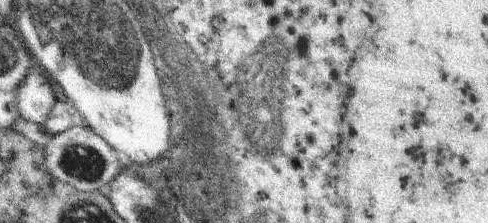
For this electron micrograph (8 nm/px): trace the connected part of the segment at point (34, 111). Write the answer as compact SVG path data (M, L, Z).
M38 65L32 67L32 71L16 90L17 104L22 118L28 121L42 123L48 119L48 113L52 111L56 99L54 99L54 83L50 78L46 79L44 69L38 69Z

